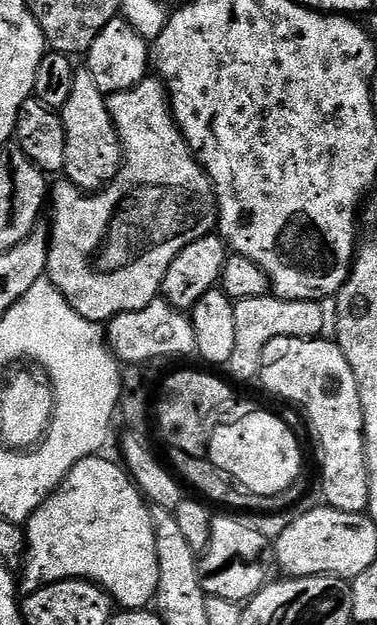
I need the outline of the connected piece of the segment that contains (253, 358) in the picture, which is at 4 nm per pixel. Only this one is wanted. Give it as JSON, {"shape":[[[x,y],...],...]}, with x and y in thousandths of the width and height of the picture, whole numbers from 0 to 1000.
{"shape":[[[711,474],[703,477],[653,477],[623,483],[623,514],[629,538],[618,549],[618,570],[607,581],[610,603],[626,613],[666,611],[690,603],[703,584],[703,568],[721,547],[740,541],[841,541],[854,536],[862,506],[846,483],[809,480],[756,480]]]}

